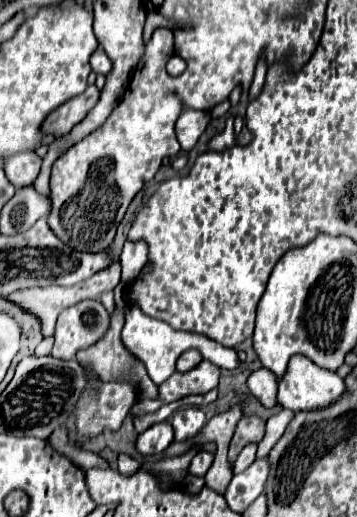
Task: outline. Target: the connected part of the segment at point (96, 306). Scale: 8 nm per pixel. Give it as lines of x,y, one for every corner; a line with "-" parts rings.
82,300
66,308
56,322
52,356
74,358
78,350
96,344
110,326
110,314
98,300

